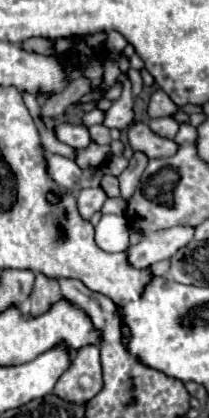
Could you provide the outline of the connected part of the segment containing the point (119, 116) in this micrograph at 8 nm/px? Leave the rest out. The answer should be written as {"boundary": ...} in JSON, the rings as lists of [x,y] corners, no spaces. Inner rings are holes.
{"boundary":[[[125,81],[123,83],[123,93],[121,97],[111,105],[111,109],[107,111],[107,117],[105,117],[105,125],[109,129],[127,129],[131,127],[131,123],[135,123],[135,103],[133,103],[133,95],[131,95],[131,83]]]}

